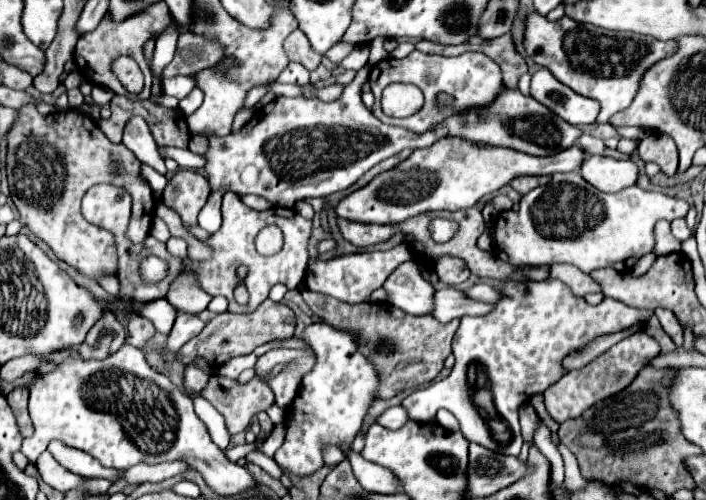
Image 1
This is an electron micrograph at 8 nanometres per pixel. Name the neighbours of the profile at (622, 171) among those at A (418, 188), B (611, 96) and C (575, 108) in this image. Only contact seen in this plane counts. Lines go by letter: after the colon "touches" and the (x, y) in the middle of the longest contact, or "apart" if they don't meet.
A: touches (582, 163)
B: apart
C: apart

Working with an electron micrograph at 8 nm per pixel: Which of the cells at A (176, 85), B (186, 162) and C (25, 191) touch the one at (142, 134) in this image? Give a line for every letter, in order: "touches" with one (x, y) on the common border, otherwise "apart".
A: apart
B: touches (159, 153)
C: touches (132, 151)

